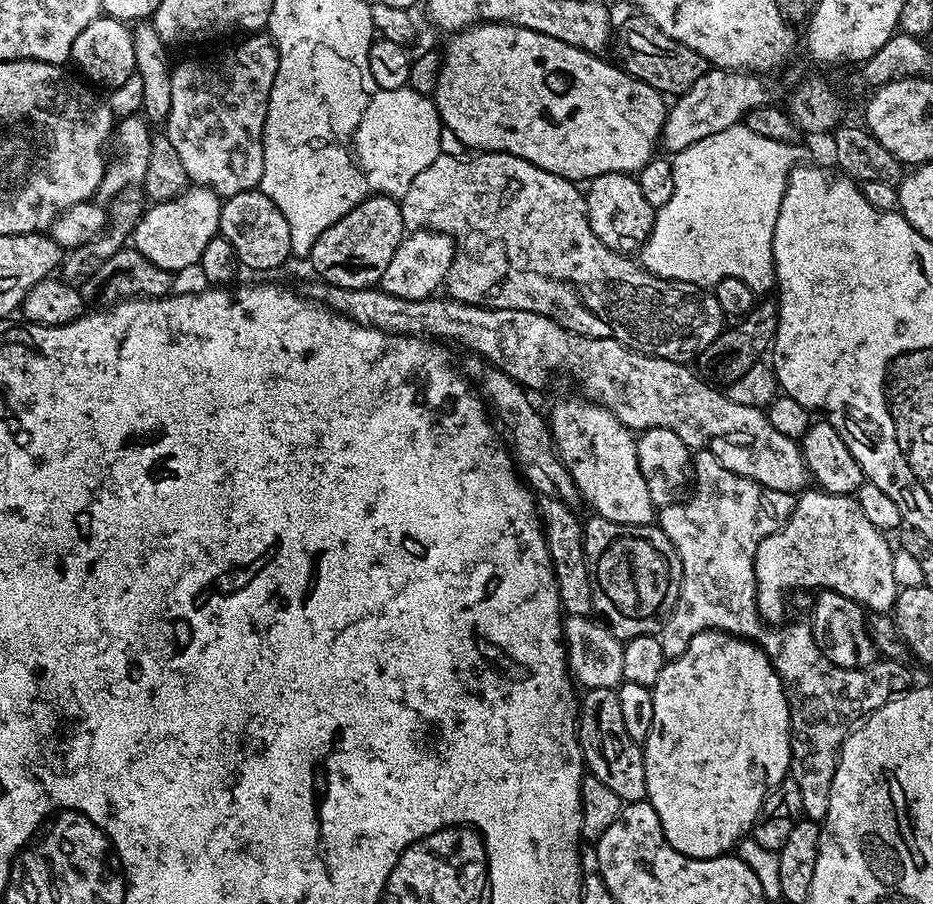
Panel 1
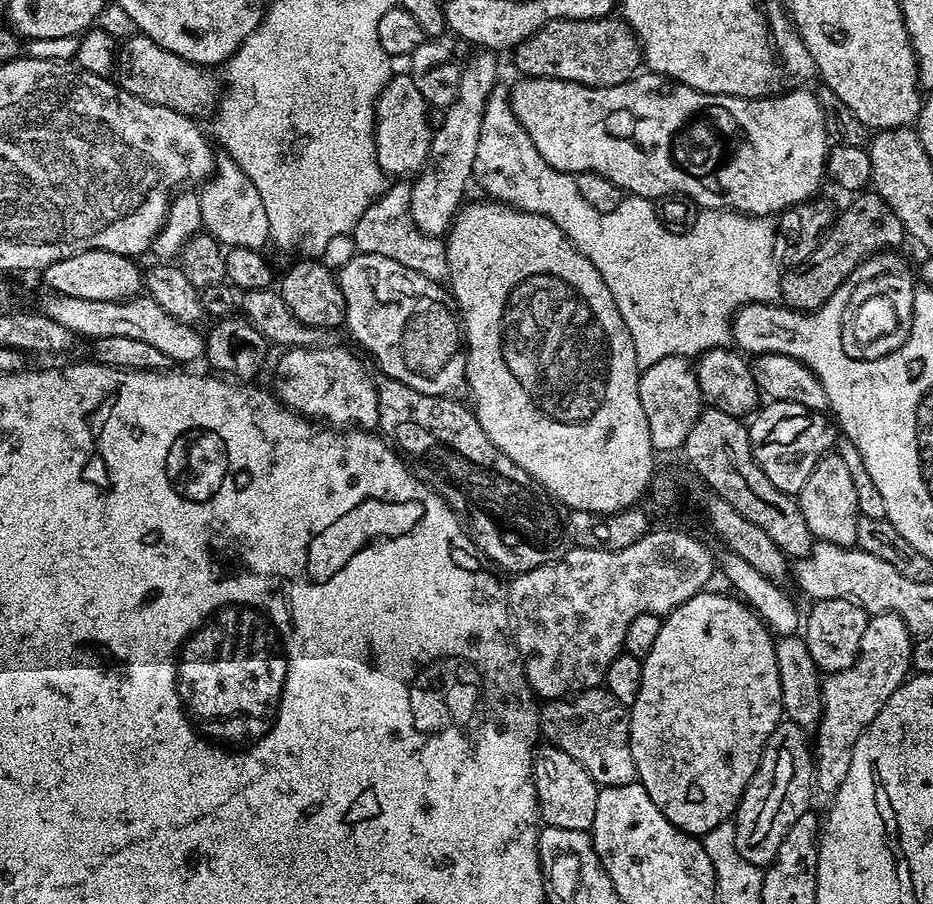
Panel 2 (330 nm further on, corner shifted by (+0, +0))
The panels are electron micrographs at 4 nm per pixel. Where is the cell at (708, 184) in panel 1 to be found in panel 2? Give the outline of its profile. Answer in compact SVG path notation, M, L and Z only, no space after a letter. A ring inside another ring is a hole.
M496 87L486 102L486 110L482 114L482 130L478 134L478 154L474 154L472 180L475 181L475 183L480 183L481 190L489 192L489 194L492 195L489 197L491 197L493 201L515 206L522 212L533 212L539 216L550 218L550 222L554 222L554 226L558 226L558 230L564 232L564 236L568 241L571 242L582 255L586 258L590 258L594 270L598 270L598 274L602 274L602 282L606 282L606 290L610 290L610 294L614 298L614 306L618 306L618 314L622 314L622 322L626 322L626 330L630 330L630 338L634 342L636 365L642 370L671 356L699 358L710 350L725 347L725 345L733 339L734 319L732 320L732 315L734 315L739 308L745 307L744 309L747 309L754 304L768 304L769 302L780 300L780 277L782 275L782 268L776 265L776 228L771 224L773 221L769 219L769 217L749 216L742 212L729 212L719 208L709 208L707 210L697 211L696 221L689 232L686 234L674 234L662 226L662 222L656 213L655 203L653 203L651 199L633 195L629 195L624 199L622 206L618 206L618 210L610 210L610 214L602 214L598 210L594 210L594 206L590 206L586 203L585 200L582 199L582 194L578 194L578 182L573 173L554 170L554 166L550 166L550 162L546 162L546 158L542 158L542 154L538 154L538 146L534 146L534 142L530 142L530 134L526 134L526 130L521 126L518 122L518 118L514 114L510 92L507 87Z

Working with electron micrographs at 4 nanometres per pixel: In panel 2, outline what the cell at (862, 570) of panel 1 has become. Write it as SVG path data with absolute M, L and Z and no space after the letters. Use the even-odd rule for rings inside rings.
M835 454L824 456L818 466L806 478L806 486L798 493L798 503L805 516L806 526L817 541L825 540L843 548L856 544L860 511L858 510L858 493L854 491L854 481L850 478L850 469L846 462Z

